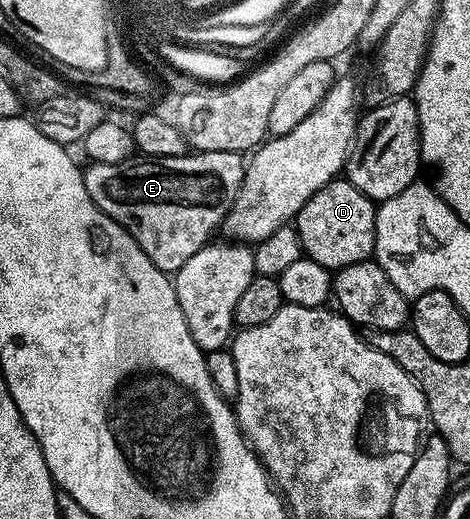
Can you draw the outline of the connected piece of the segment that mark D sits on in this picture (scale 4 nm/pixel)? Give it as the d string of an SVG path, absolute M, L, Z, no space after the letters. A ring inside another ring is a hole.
M344 177L332 179L303 209L299 212L295 220L297 231L301 235L301 249L308 258L314 259L319 265L330 269L340 269L347 265L355 265L359 261L370 258L373 254L375 245L375 217L377 207L374 200L368 199L355 185L351 185L349 180Z

